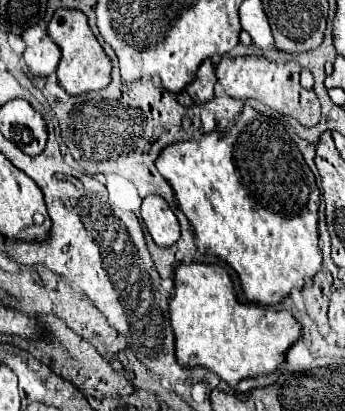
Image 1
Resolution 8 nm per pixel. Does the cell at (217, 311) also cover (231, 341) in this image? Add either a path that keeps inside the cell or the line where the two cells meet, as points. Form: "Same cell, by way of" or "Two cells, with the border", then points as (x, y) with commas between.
Same cell, by way of (230, 326)

